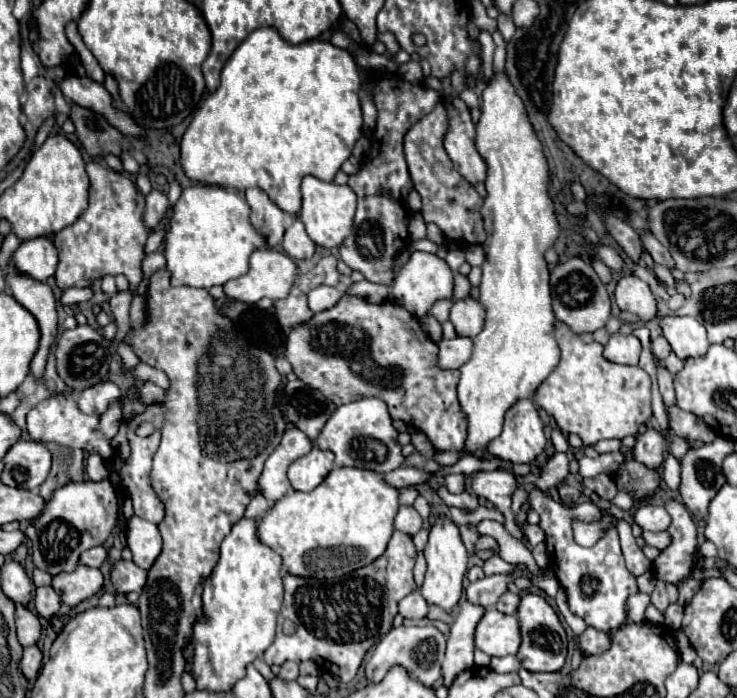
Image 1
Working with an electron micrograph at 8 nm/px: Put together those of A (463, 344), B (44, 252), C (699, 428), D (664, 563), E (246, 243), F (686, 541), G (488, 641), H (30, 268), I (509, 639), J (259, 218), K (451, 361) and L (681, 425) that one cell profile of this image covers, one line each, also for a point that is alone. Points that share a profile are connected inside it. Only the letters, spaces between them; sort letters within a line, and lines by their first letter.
A K
B H
C L
D F
E
G I
J

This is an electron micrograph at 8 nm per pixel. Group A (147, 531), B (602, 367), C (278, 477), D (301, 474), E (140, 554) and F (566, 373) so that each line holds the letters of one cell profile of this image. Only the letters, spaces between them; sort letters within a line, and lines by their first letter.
A E
B F
C
D

